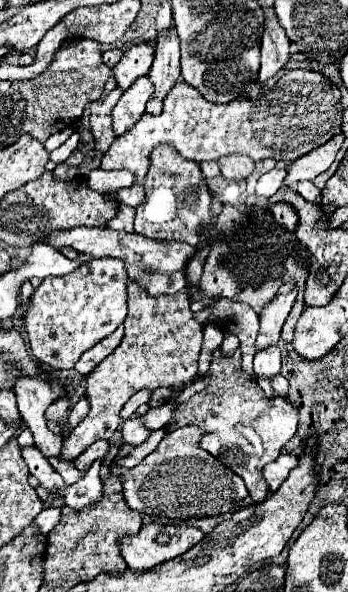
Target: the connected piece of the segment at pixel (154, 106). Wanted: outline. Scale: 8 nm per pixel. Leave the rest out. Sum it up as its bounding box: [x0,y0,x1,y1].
[147,30,181,114]

